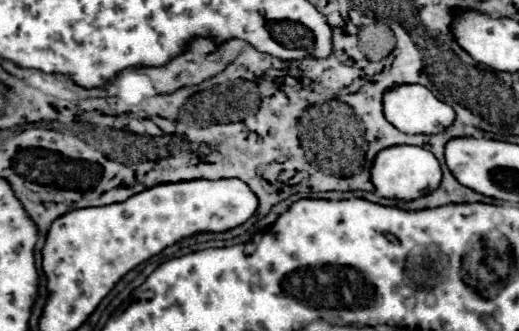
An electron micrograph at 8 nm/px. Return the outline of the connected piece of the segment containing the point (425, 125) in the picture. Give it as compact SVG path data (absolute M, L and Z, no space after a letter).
M420 84L394 86L394 90L388 90L384 98L384 114L390 124L394 124L406 134L440 134L456 120L454 108L438 100L430 90L426 90Z

